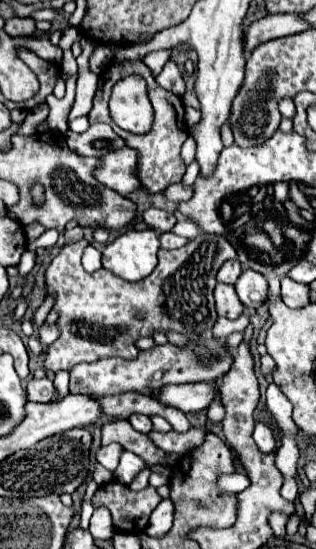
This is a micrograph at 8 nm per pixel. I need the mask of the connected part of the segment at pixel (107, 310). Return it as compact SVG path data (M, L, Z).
M198 234L178 250L160 250L156 270L140 280L126 282L110 270L96 270L88 274L82 268L82 252L86 240L66 244L46 270L48 292L56 294L54 310L60 312L60 338L48 346L44 354L44 368L58 372L70 370L80 362L94 362L108 356L134 358L138 348L134 342L150 336L156 330L176 330L180 334L202 334L216 322L214 286L220 266L236 258L234 246L218 234Z

